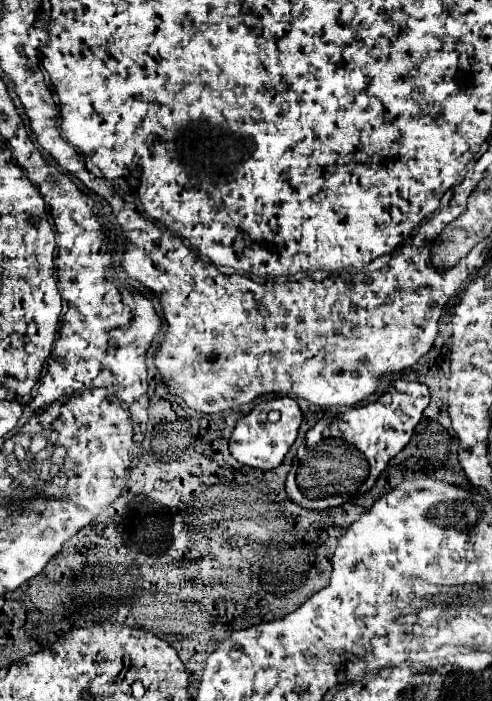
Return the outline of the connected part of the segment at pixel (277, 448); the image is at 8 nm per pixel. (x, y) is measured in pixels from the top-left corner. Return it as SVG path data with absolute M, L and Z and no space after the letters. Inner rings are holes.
M274 398L268 402L260 402L258 406L254 406L254 410L250 414L246 414L244 418L238 420L238 424L230 436L230 454L246 466L260 468L260 470L272 470L282 464L284 456L288 454L290 446L294 444L294 440L298 436L300 422L302 422L302 412L300 412L296 400ZM272 410L280 412L278 422L268 420L268 412L272 412Z

